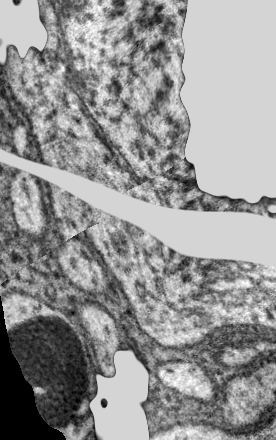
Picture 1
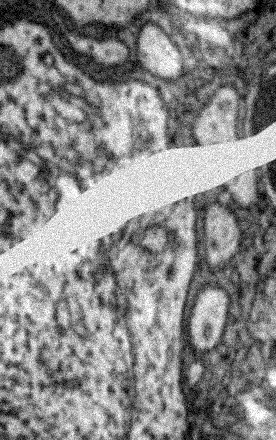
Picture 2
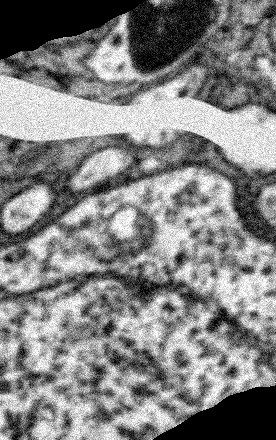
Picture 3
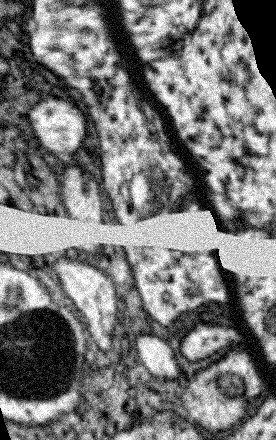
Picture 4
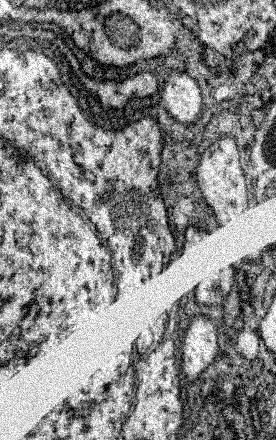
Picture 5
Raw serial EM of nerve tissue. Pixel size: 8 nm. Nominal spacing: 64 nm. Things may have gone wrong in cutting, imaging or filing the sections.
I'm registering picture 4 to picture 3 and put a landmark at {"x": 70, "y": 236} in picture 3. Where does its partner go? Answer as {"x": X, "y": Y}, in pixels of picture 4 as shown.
{"x": 119, "y": 150}

